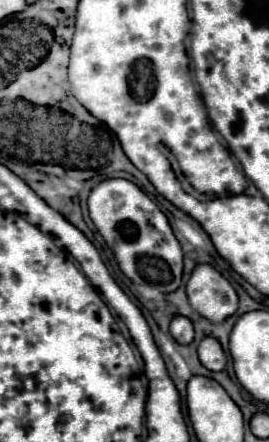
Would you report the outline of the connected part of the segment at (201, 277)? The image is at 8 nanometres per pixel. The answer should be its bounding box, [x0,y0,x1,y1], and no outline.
[187,265,239,323]

